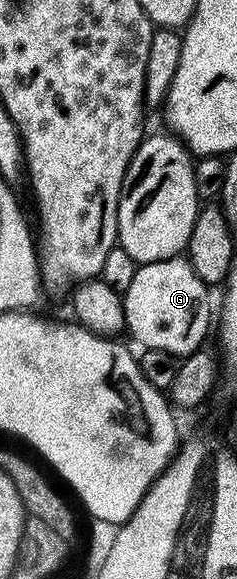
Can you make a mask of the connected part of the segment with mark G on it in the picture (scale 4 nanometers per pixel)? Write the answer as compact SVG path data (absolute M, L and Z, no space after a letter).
M180 256L172 257L166 261L156 261L150 265L138 265L135 271L135 279L131 279L131 287L127 287L127 291L123 294L123 300L125 303L125 327L128 336L133 336L135 340L141 344L141 347L145 349L154 349L155 351L163 351L164 353L171 354L174 359L184 359L189 357L198 349L202 348L205 343L205 336L210 336L211 333L211 321L209 325L209 292L211 292L210 286L205 284L203 279L199 277L192 269L192 263L188 259L182 259Z

